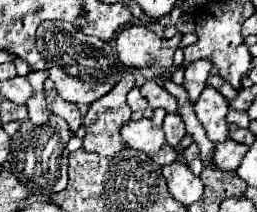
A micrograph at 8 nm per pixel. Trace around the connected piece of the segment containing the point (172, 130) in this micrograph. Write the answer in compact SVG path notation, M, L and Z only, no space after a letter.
M167 113L165 115L165 121L163 121L163 129L165 129L165 137L167 137L167 143L177 147L181 143L181 139L185 137L185 123L183 119L179 119L177 113Z

